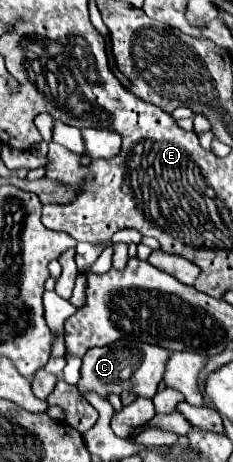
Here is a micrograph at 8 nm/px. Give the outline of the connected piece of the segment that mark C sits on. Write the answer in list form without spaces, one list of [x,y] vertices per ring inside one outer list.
[[[121,339],[105,347],[93,347],[83,357],[81,381],[77,387],[81,393],[95,391],[101,397],[107,397],[109,393],[121,395],[121,391],[125,389],[137,393],[139,397],[153,397],[157,393],[159,381],[163,379],[167,359],[169,359],[169,351],[165,351],[163,347],[133,341],[133,339]]]

